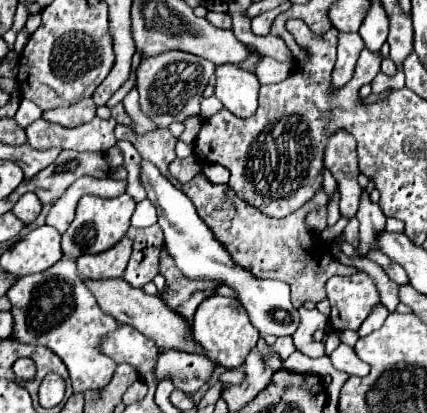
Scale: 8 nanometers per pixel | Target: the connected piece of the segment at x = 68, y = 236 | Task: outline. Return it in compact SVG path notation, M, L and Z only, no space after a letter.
M121 194L109 200L99 196L83 196L77 204L75 220L63 234L63 240L61 240L63 256L79 258L83 254L99 254L113 248L127 234L133 210L135 210L135 200L129 194Z

